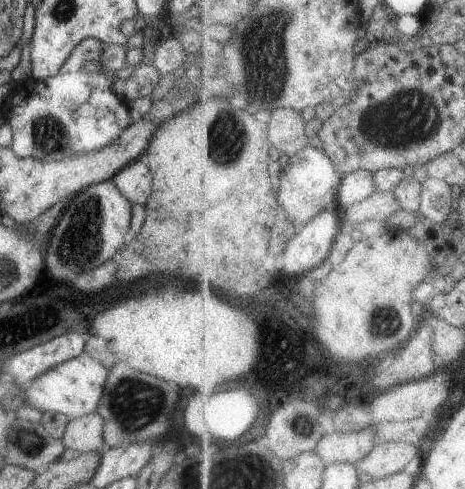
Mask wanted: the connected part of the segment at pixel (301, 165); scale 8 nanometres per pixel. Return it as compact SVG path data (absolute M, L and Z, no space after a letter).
M308 146L291 157L287 165L285 177L280 178L277 201L285 211L289 220L295 225L295 232L300 232L307 223L311 223L313 216L332 211L340 211L340 193L344 183L344 175L336 163L329 157L324 148Z

